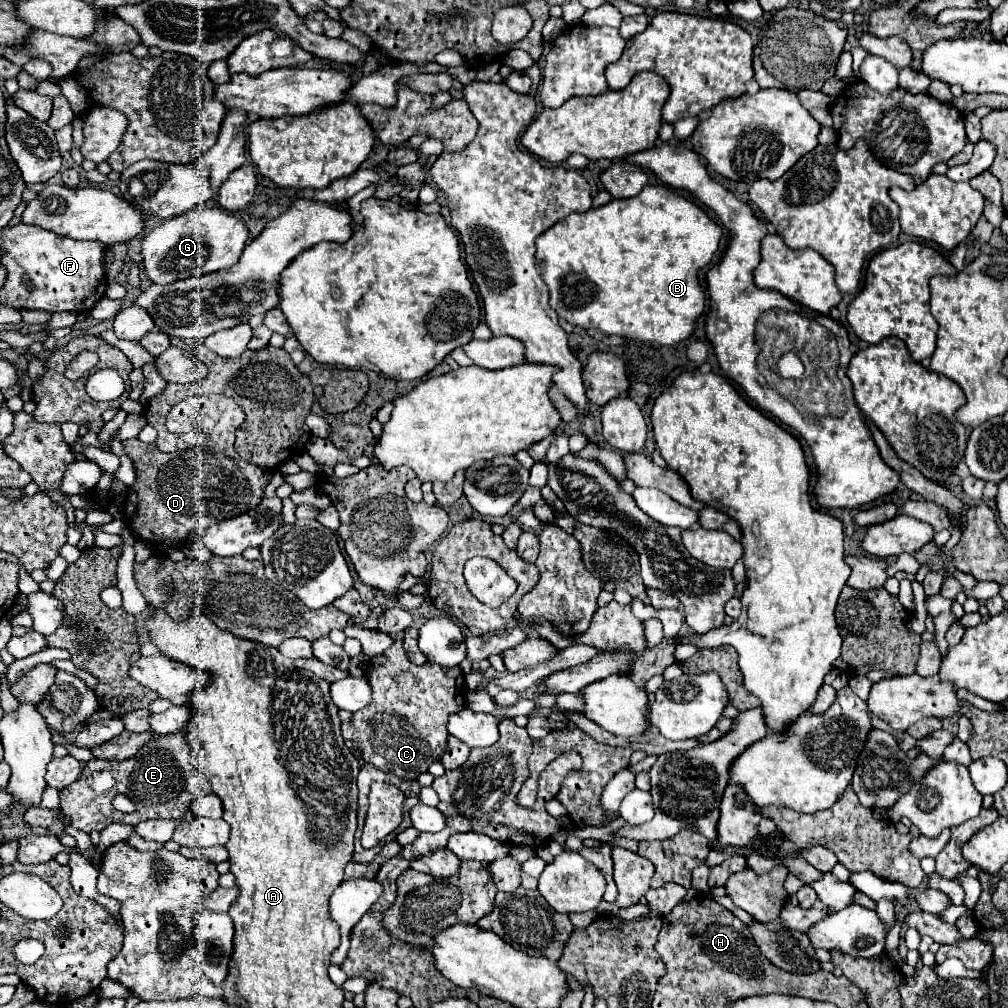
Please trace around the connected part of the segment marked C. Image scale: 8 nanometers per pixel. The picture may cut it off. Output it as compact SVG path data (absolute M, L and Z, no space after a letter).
M396 638L394 646L384 654L388 656L388 662L382 668L366 668L374 692L372 702L354 712L350 722L342 724L342 736L344 740L358 742L364 760L372 762L378 770L412 780L426 772L428 766L440 760L442 752L446 752L446 720L450 712L458 712L466 706L466 682L460 668L438 668L438 664L430 662L418 666L410 662L402 638Z

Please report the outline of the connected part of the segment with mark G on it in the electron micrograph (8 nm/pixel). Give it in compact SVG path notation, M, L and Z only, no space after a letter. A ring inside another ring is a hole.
M194 208L184 212L182 216L164 220L160 226L152 228L142 238L142 256L144 256L144 270L150 282L156 284L170 284L176 280L218 272L224 268L232 268L246 246L250 230L242 218L218 208Z

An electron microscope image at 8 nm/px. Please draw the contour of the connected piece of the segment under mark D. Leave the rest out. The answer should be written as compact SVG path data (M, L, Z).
M218 394L192 396L170 410L166 426L172 432L200 430L206 434L202 448L162 454L162 460L158 460L160 450L154 444L144 444L138 438L124 440L124 452L136 470L136 480L124 504L124 520L130 524L132 534L150 542L148 546L188 542L190 532L204 532L210 524L240 516L260 504L272 470L246 468L246 460L236 458L235 431L244 420L244 412L232 398Z

